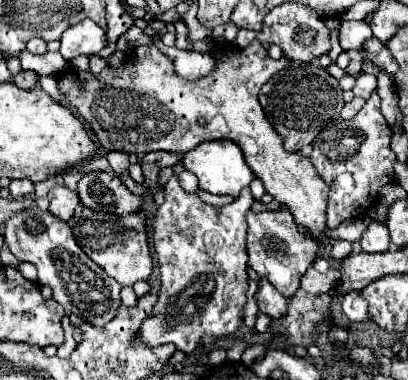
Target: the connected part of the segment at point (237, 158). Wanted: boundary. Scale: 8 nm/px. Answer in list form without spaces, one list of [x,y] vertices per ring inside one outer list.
[[[216,139],[216,141],[202,141],[196,149],[188,151],[182,155],[182,165],[184,169],[192,171],[198,181],[200,181],[200,189],[214,193],[214,195],[232,195],[238,197],[240,191],[244,187],[250,185],[250,181],[254,179],[252,169],[246,165],[242,151],[236,143],[228,141],[228,139]]]

